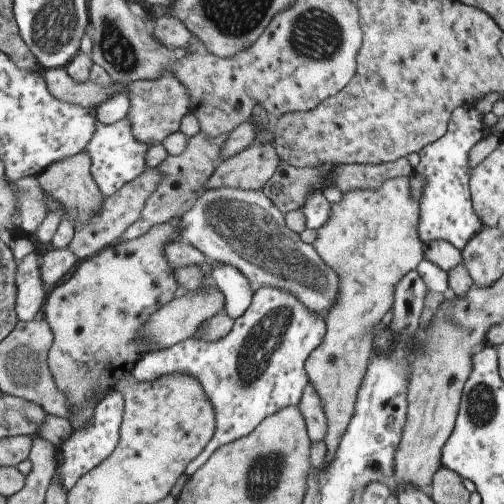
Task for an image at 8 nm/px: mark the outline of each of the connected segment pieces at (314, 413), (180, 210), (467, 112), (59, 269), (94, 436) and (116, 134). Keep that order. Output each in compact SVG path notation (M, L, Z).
M308 382L300 398L298 408L306 423L306 433L310 441L322 441L326 435L327 420L317 390Z
M201 132L188 138L186 150L178 156L169 155L166 161L157 166L163 174L159 187L146 201L140 218L133 222L119 238L119 242L129 241L146 234L153 226L168 222L175 216L182 215L204 190L207 180L220 163L219 150L228 135L206 139Z
M464 105L455 108L450 115L447 124L447 131L436 142L427 144L419 150L420 162L414 169L414 173L420 173L425 176L426 186L423 195L419 200L419 237L422 242L433 241L436 239L450 242L454 248L462 250L466 243L483 228L483 224L474 212L469 189L469 180L471 169L469 168L468 152L482 137L490 131L490 127L483 123L484 113L479 113L472 105Z
M68 248L53 249L41 257L39 271L48 290L62 284L78 265L77 256Z
M120 391L110 392L95 408L91 424L86 429L72 432L58 448L58 462L55 473L57 477L61 478L61 485L67 492L83 474L106 460L118 446L124 407L124 395Z
M127 116L108 125L96 119L95 129L86 151L91 158L93 179L103 192L104 198L112 196L146 170L144 155L150 147L148 143L136 140L131 120Z

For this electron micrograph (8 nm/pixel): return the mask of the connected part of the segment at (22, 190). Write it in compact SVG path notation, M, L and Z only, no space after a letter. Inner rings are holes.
M24 177L14 184L18 200L18 226L26 234L35 234L47 215L46 194L34 177Z

